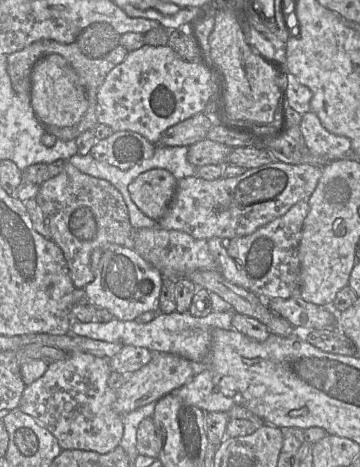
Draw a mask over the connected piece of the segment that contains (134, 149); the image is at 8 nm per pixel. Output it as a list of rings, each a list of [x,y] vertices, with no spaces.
[[[132,131],[113,132],[109,137],[98,140],[90,150],[90,154],[97,160],[127,170],[151,158],[156,145],[149,142],[142,135]]]

